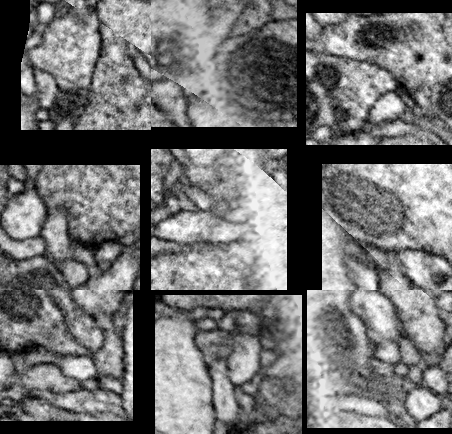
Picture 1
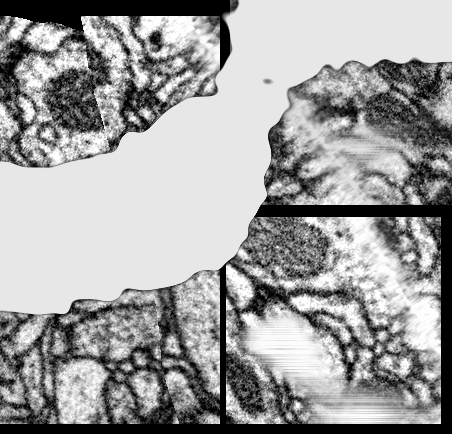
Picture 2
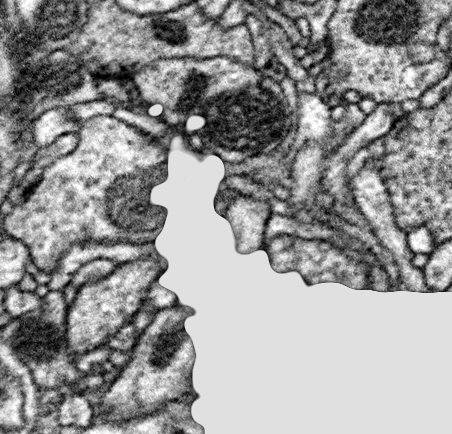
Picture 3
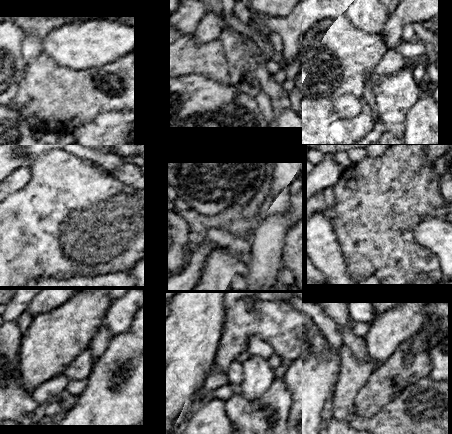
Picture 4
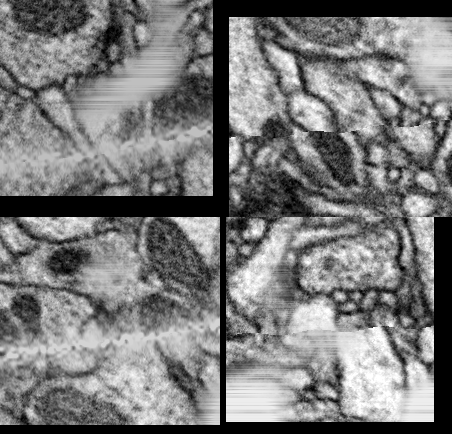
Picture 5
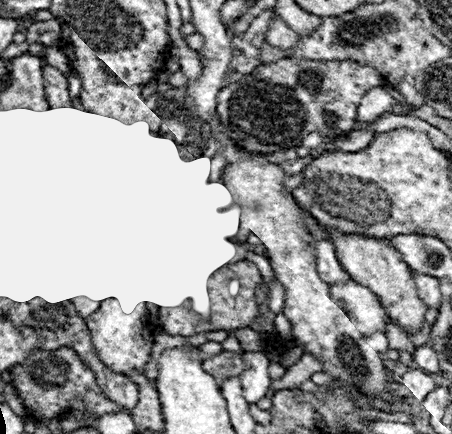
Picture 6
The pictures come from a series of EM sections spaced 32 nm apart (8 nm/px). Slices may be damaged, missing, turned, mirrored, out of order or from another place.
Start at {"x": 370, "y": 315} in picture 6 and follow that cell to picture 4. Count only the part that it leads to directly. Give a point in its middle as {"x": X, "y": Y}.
{"x": 119, "y": 314}

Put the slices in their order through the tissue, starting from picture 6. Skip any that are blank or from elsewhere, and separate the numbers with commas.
6, 1, 5, 2, 3, 4

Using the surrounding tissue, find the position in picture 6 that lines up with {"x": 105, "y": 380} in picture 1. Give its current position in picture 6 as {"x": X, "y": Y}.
{"x": 146, "y": 433}

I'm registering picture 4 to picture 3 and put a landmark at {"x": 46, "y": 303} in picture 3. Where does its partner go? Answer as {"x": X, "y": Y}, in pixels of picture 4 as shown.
{"x": 1, "y": 333}

